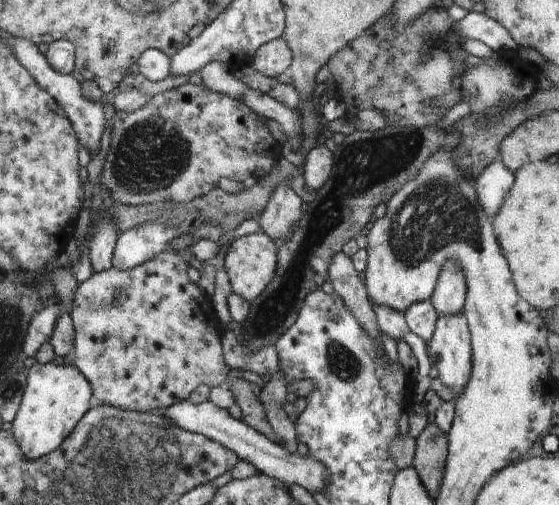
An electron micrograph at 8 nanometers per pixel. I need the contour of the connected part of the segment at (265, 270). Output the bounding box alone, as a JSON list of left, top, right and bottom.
[224,232,277,302]

